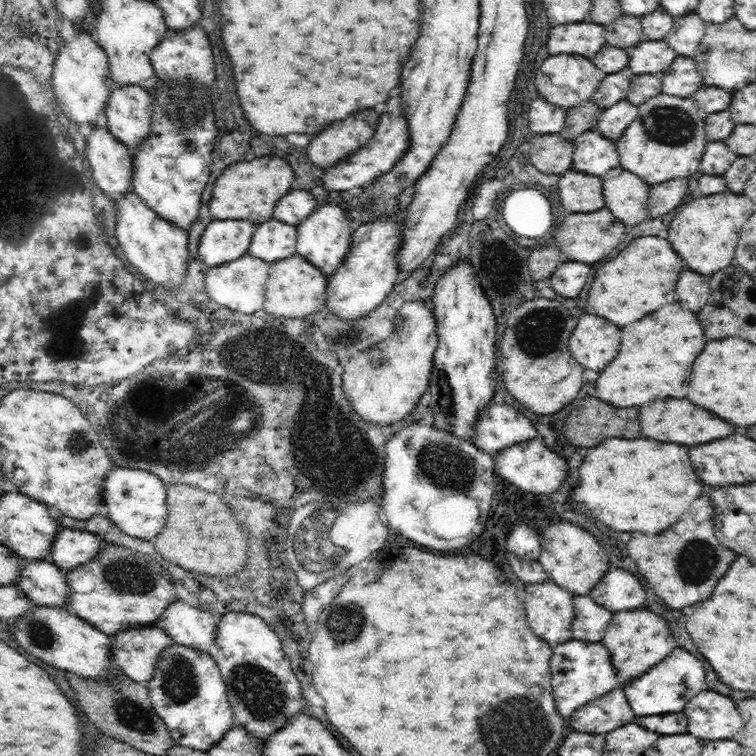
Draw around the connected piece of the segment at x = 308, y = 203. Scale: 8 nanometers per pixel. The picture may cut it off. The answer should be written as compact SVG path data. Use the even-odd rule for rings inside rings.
M292 190L290 194L286 194L286 198L282 198L276 204L274 218L297 227L300 222L306 220L316 210L317 206L316 198L310 192Z

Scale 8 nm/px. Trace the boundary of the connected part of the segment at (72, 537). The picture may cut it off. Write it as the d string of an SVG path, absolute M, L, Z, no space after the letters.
M61 526L56 533L49 558L62 572L67 573L93 561L107 544L94 533Z

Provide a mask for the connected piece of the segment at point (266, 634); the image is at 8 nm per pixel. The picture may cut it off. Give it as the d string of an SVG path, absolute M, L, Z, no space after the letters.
M246 612L224 614L217 624L211 649L209 654L222 673L227 697L233 707L233 726L244 726L263 744L265 738L284 727L291 716L305 710L301 684L293 673L291 660L282 651L280 638L260 616Z

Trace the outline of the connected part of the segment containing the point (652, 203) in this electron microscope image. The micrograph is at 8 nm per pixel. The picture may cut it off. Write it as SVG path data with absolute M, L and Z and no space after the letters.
M674 178L667 182L652 185L648 195L648 218L658 218L662 214L674 210L678 204L682 204L684 194L688 192L689 180L686 178Z

